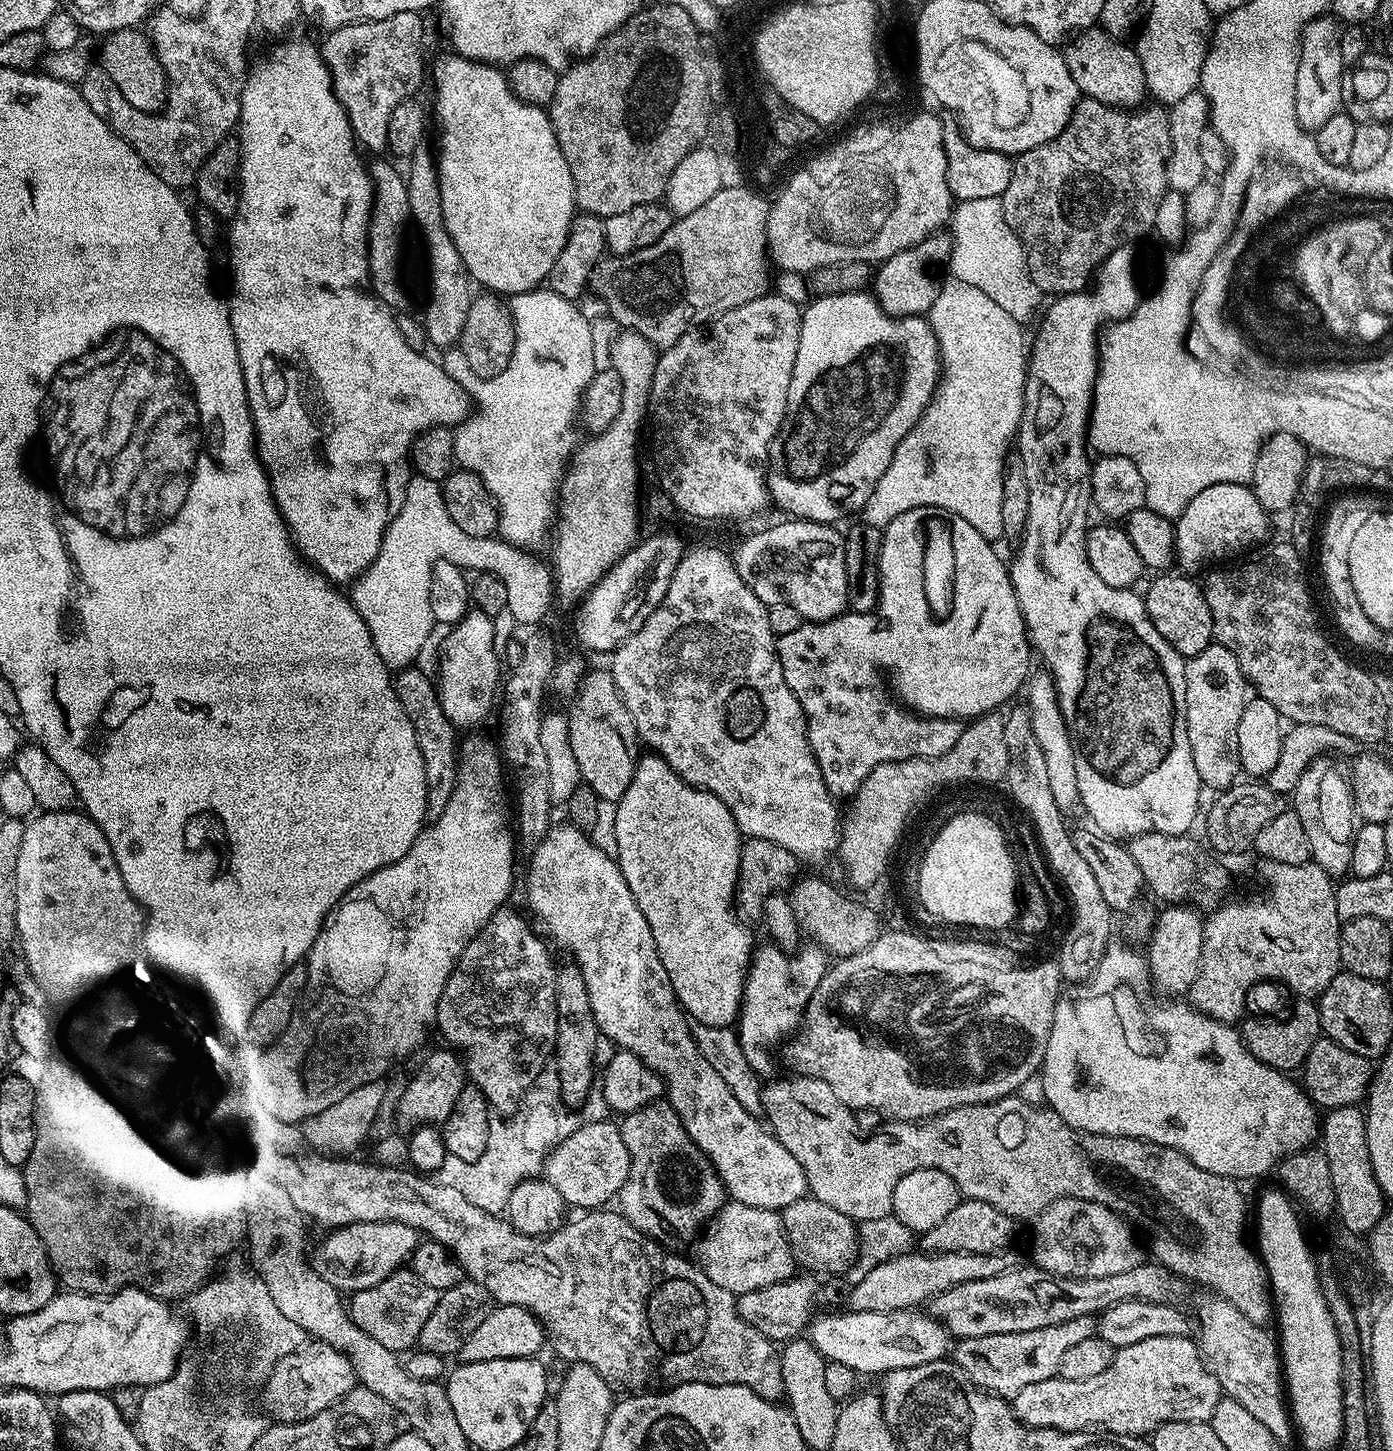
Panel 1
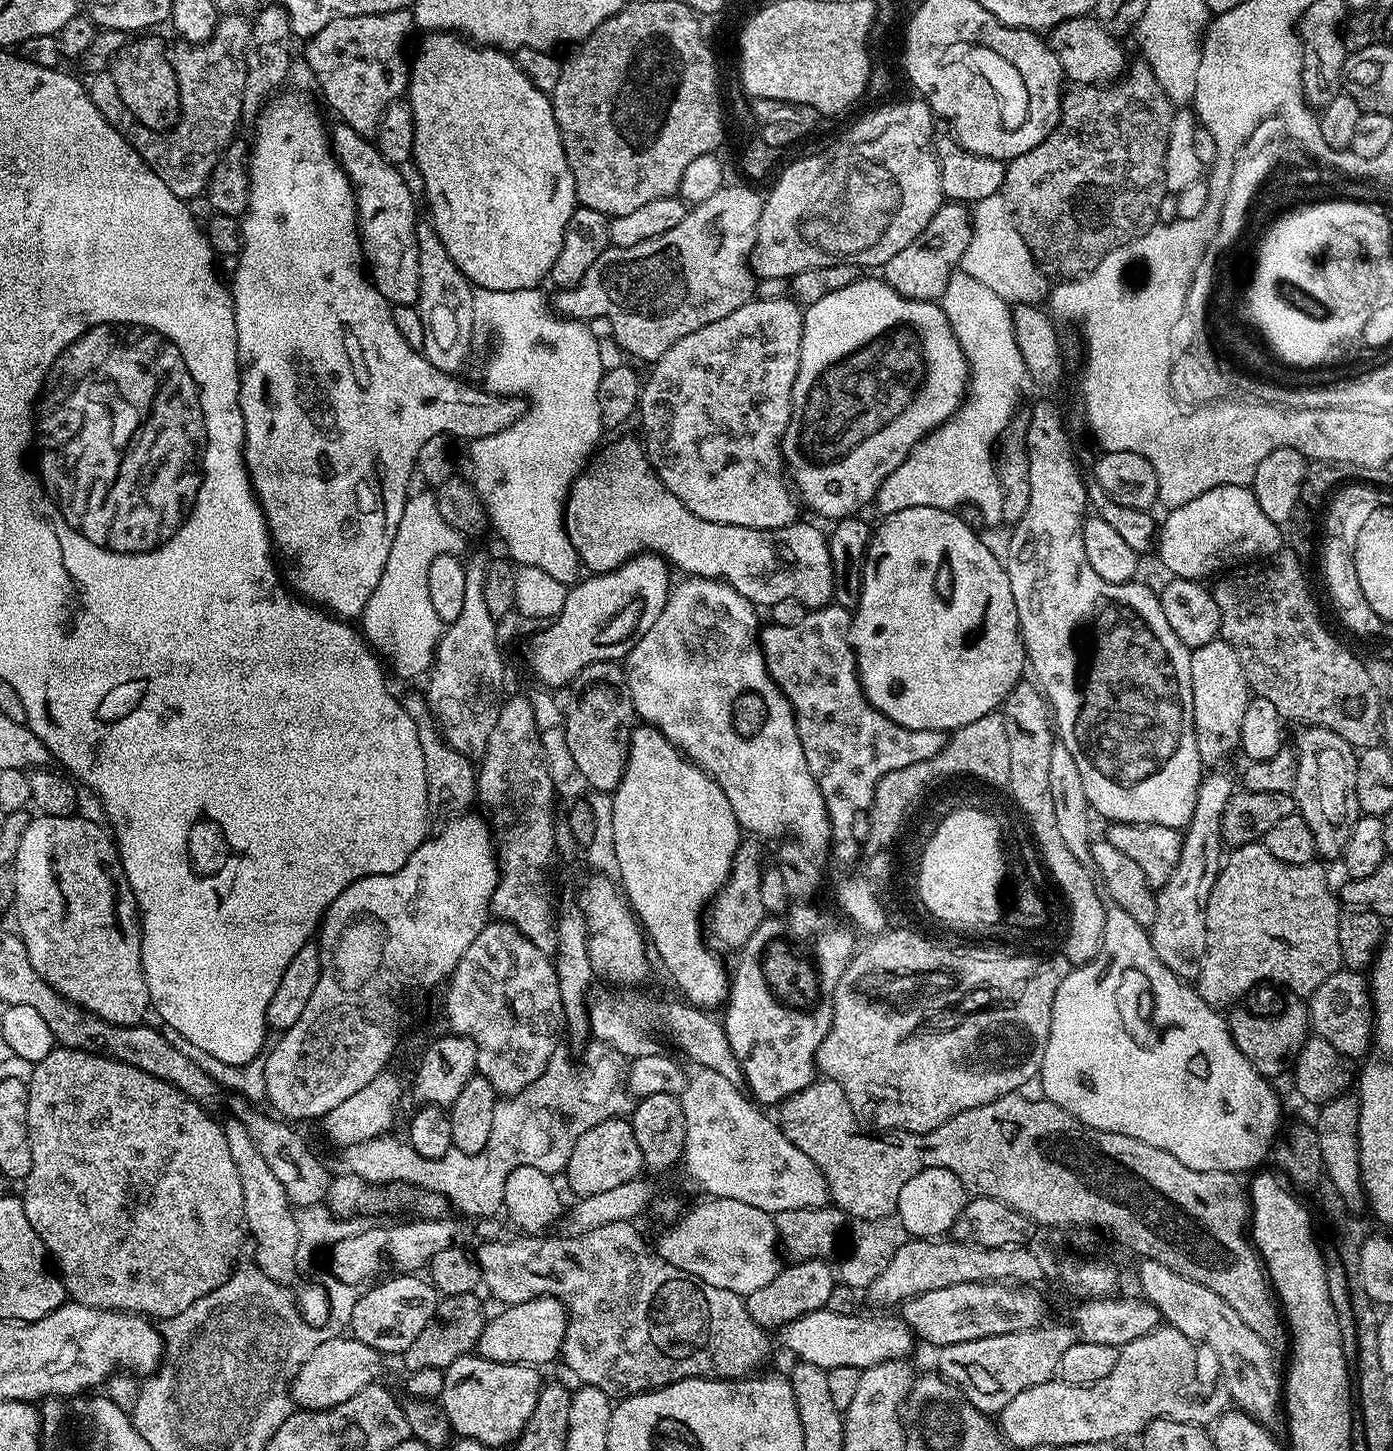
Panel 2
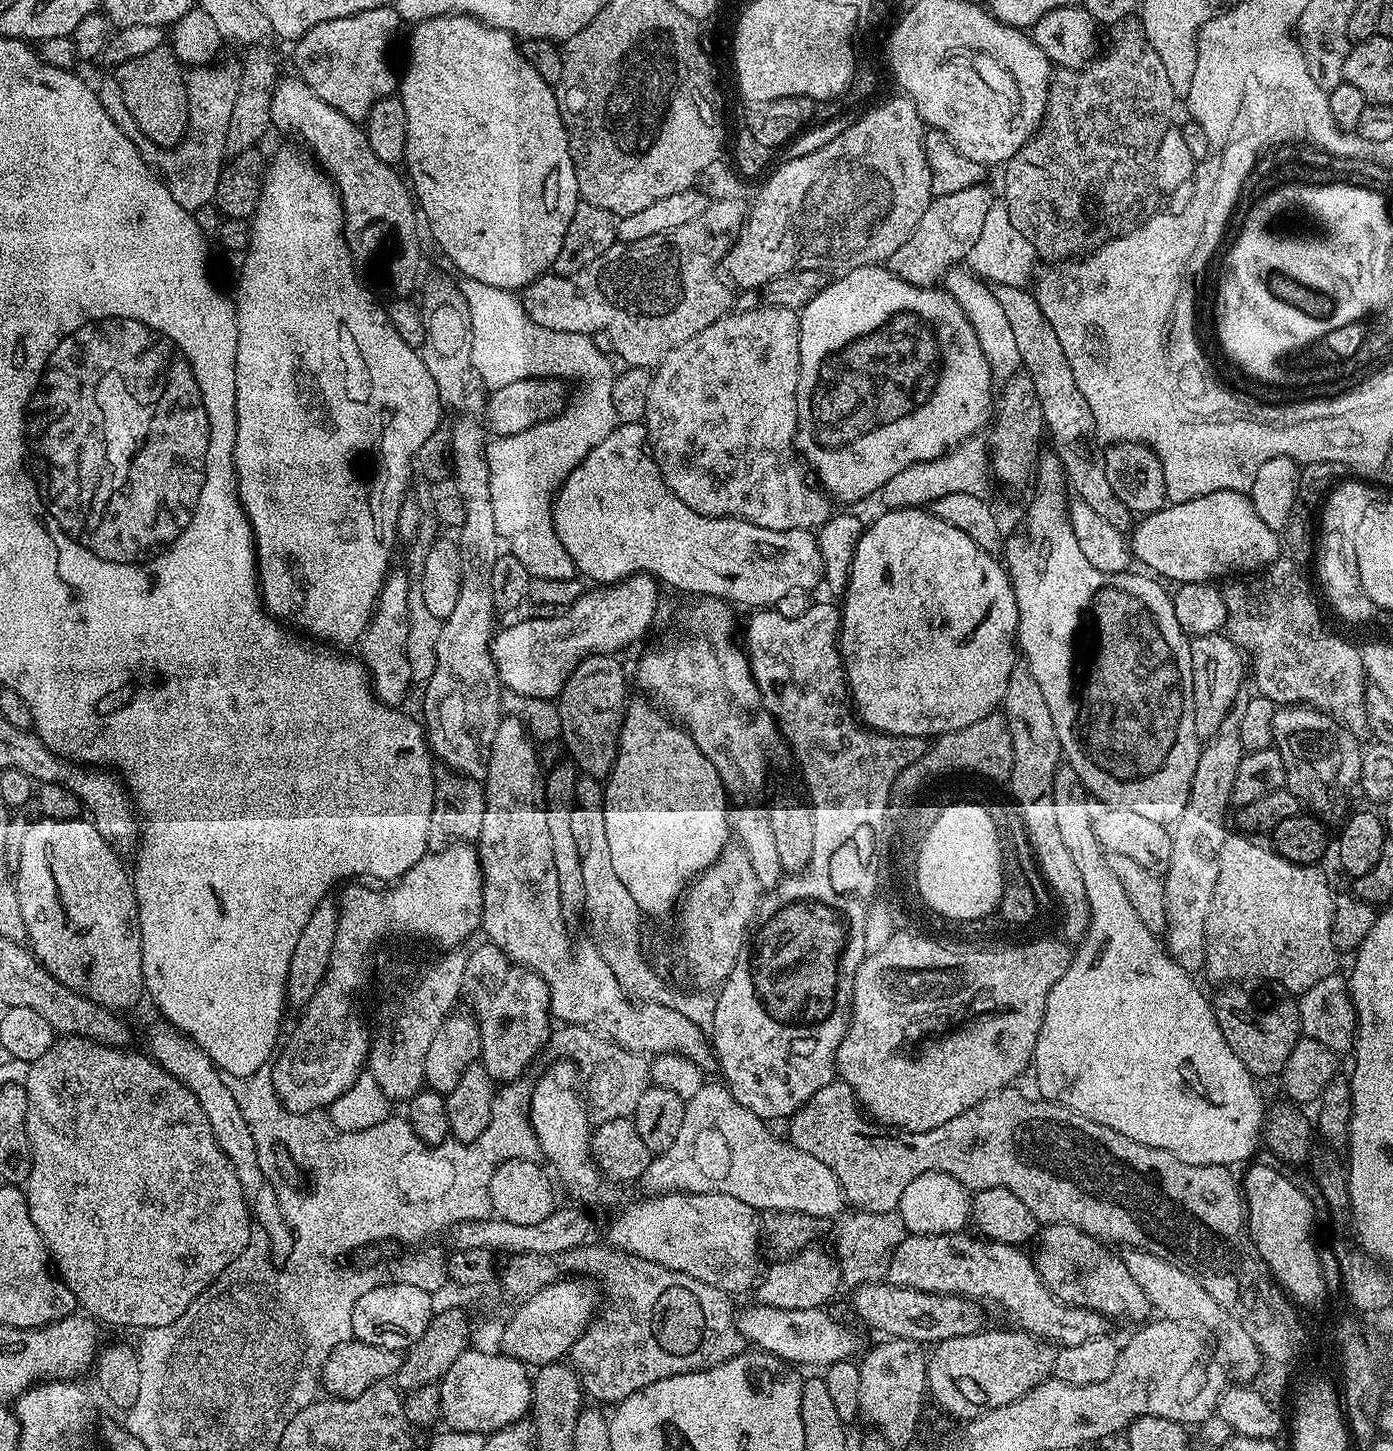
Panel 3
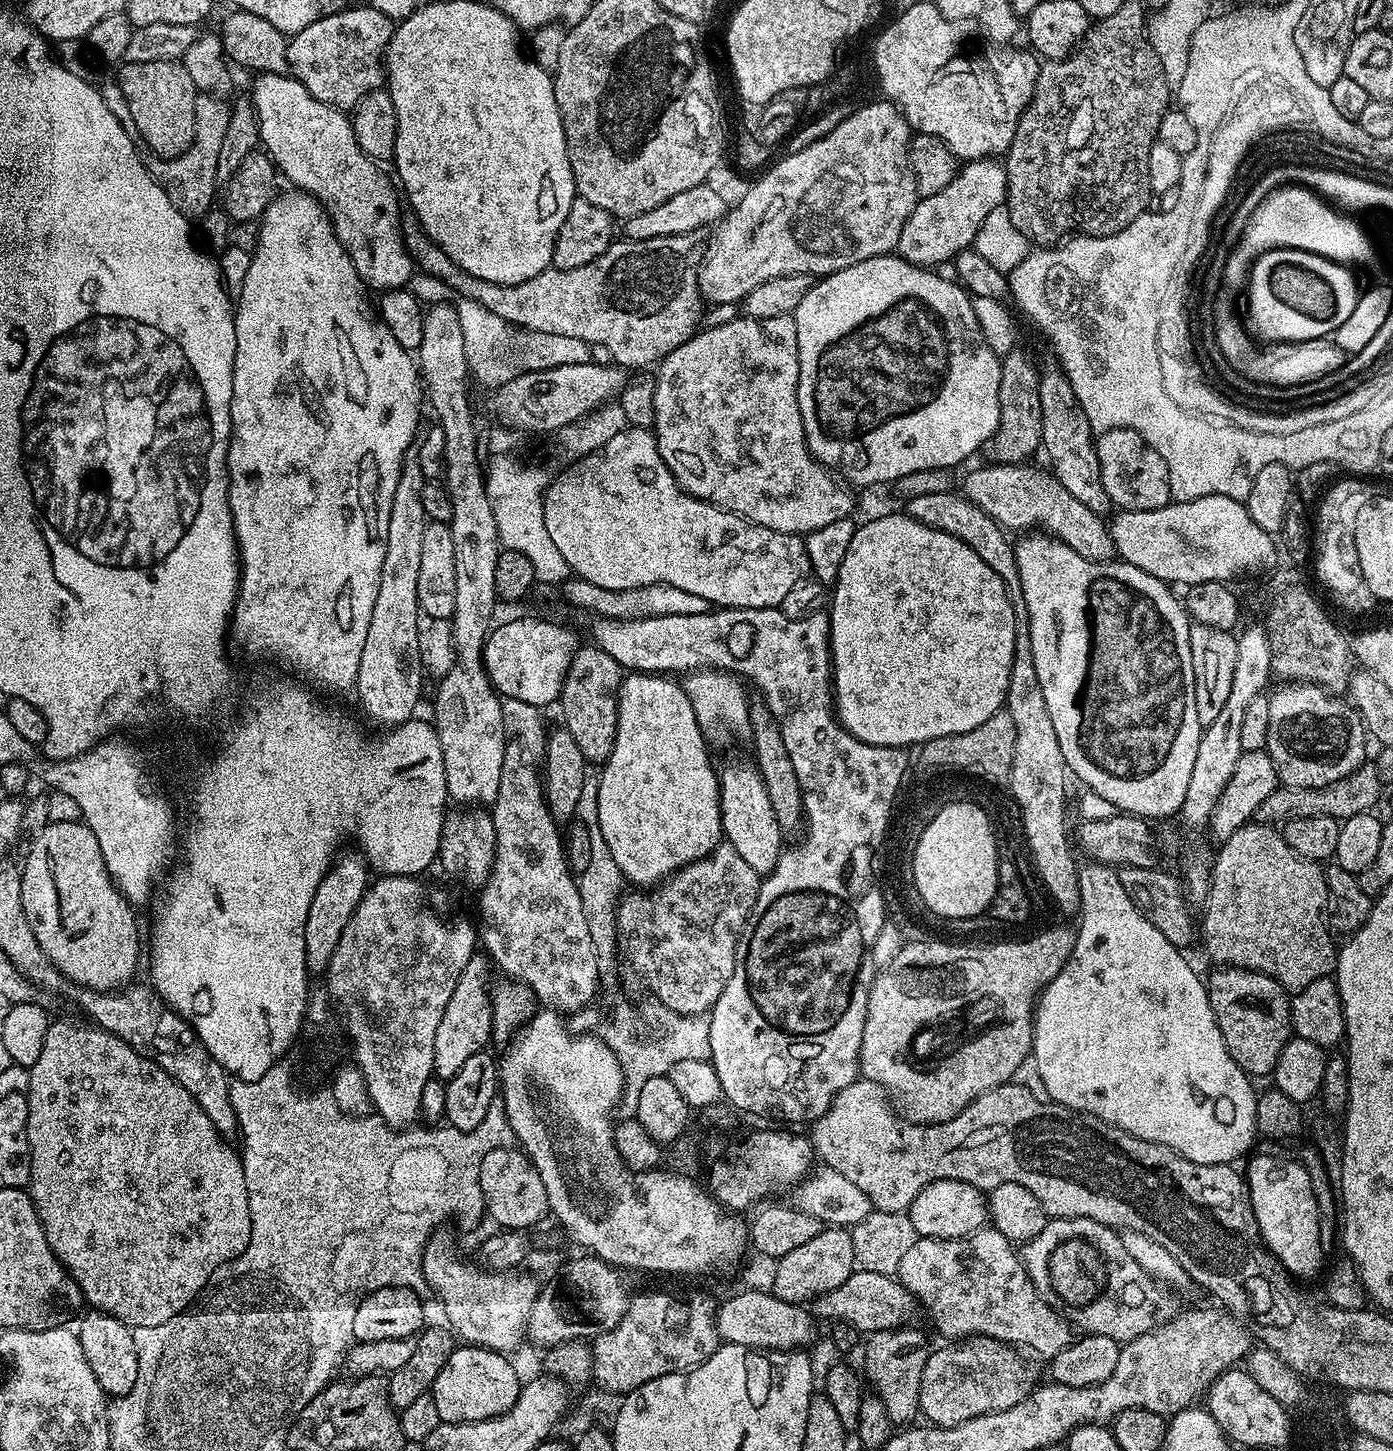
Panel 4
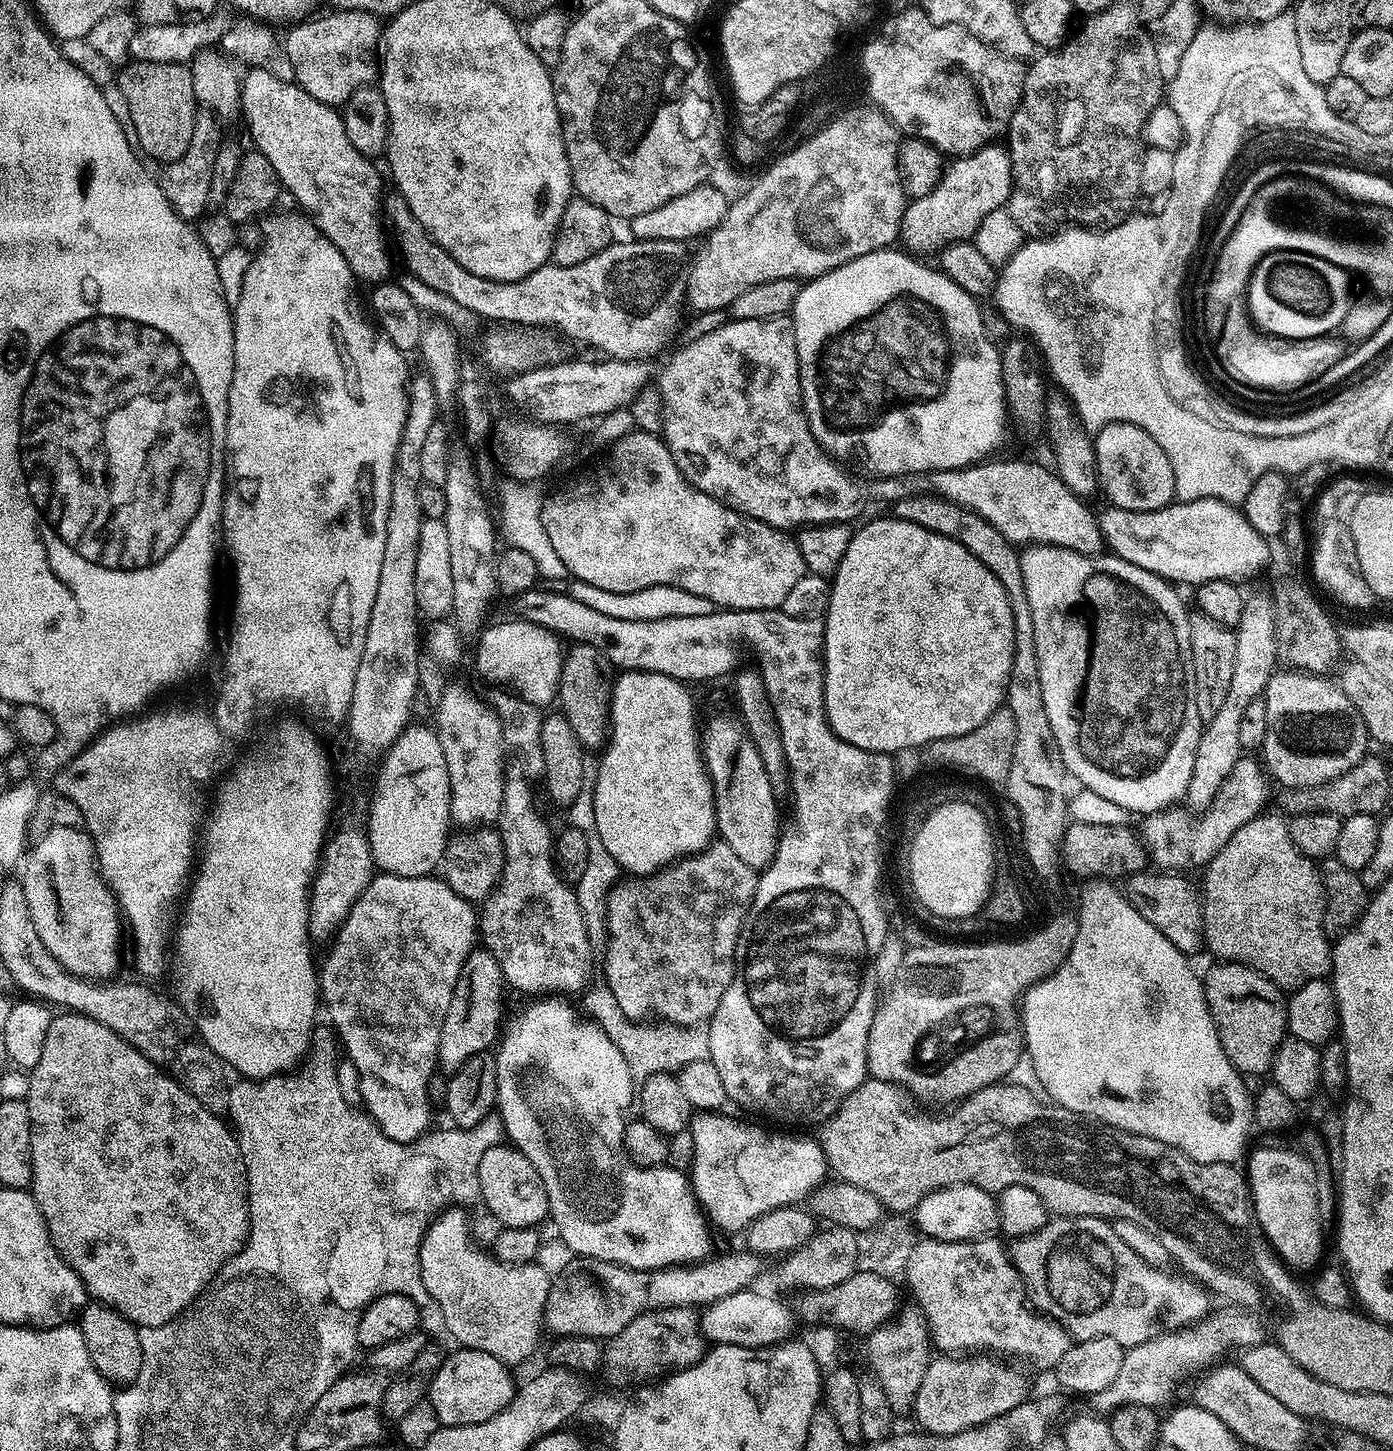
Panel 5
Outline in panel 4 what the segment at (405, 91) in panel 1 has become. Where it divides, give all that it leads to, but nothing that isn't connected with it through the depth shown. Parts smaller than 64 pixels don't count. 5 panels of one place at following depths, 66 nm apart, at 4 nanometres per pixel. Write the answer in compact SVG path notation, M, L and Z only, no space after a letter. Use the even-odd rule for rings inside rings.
M341 7L329 16L310 22L306 30L291 33L287 41L288 72L296 77L318 102L351 110L366 94L377 91L386 80L386 53L394 22L377 8Z

